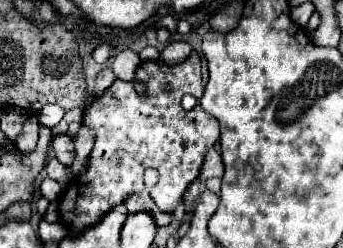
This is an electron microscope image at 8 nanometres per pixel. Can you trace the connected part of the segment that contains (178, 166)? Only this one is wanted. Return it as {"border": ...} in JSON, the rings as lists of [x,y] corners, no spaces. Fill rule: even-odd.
{"border":[[[192,52],[184,62],[174,66],[160,60],[142,62],[136,70],[136,80],[144,84],[144,96],[138,94],[134,82],[116,80],[106,90],[106,96],[96,98],[82,116],[82,124],[96,132],[96,142],[86,172],[68,184],[59,200],[59,214],[70,232],[86,230],[132,192],[140,192],[148,168],[160,172],[160,180],[150,190],[152,200],[162,212],[172,212],[190,182],[198,176],[206,150],[220,138],[218,120],[212,114],[204,112],[200,104],[190,112],[180,104],[184,94],[192,94],[200,100],[204,92],[198,52]],[[166,86],[170,86],[170,92],[164,92]]]}

